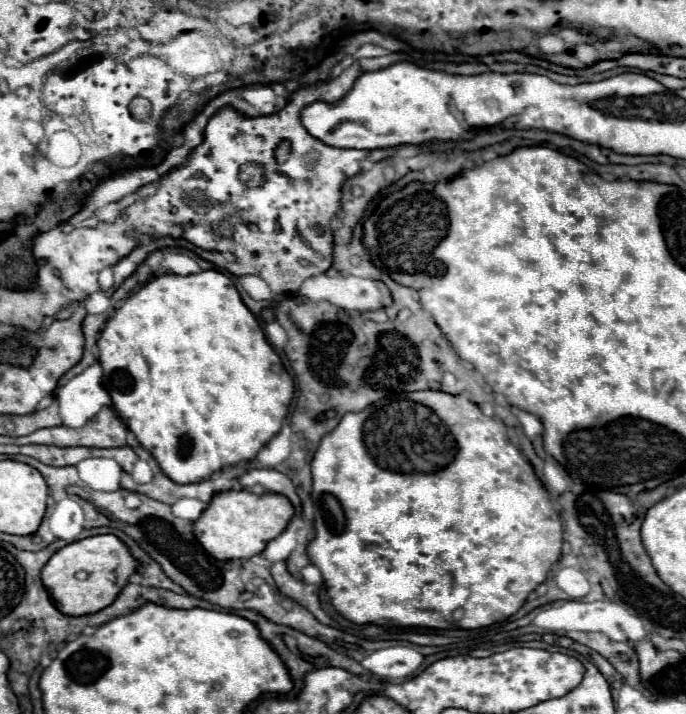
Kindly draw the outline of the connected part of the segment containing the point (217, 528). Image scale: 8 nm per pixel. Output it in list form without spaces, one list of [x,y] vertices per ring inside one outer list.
[[[229,489],[213,495],[207,509],[193,523],[193,533],[203,545],[203,549],[219,561],[249,559],[253,555],[259,555],[265,549],[265,545],[285,529],[291,517],[293,517],[293,505],[283,495],[275,493],[257,495],[245,489],[239,491]]]

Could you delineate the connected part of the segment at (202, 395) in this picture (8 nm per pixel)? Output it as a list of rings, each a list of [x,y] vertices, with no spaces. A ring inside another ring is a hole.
[[[215,269],[199,271],[193,275],[175,275],[175,273],[157,275],[155,279],[151,279],[143,287],[139,287],[135,293],[131,293],[123,301],[123,305],[115,311],[115,315],[105,323],[105,329],[101,331],[97,347],[99,347],[99,363],[103,367],[103,387],[107,389],[109,397],[113,401],[113,409],[127,423],[127,427],[135,433],[137,441],[157,459],[163,473],[167,477],[173,477],[173,481],[181,481],[181,483],[201,481],[201,479],[209,477],[211,473],[219,471],[221,467],[235,465],[243,459],[253,459],[259,453],[259,449],[273,435],[279,433],[279,429],[287,417],[287,411],[289,411],[289,405],[293,399],[293,391],[295,391],[293,379],[289,377],[289,373],[285,369],[281,369],[279,355],[267,343],[255,315],[241,301],[239,291],[235,289],[233,281],[225,273],[215,271]]]

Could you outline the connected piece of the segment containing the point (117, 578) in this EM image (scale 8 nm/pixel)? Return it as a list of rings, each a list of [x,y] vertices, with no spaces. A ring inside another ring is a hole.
[[[95,535],[81,541],[73,541],[61,547],[45,563],[41,571],[41,581],[49,591],[55,607],[65,615],[89,615],[105,609],[115,601],[121,589],[127,585],[129,575],[137,571],[137,561],[129,549],[115,535]],[[79,571],[87,573],[87,579],[77,579]]]

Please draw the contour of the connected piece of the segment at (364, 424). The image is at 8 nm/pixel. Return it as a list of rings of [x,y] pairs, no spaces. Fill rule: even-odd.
[[[415,391],[399,393],[369,405],[363,411],[347,413],[339,425],[327,433],[311,461],[313,473],[313,505],[315,505],[315,537],[307,545],[311,563],[321,571],[325,579],[327,595],[339,615],[345,619],[365,625],[399,625],[399,627],[429,627],[429,629],[479,629],[493,623],[505,621],[515,615],[527,595],[547,579],[549,569],[561,557],[563,527],[559,513],[547,495],[547,489],[537,479],[533,467],[523,453],[509,441],[507,427],[501,419],[487,417],[481,409],[461,395],[449,395],[443,391]],[[455,609],[465,609],[461,619],[453,619]]]

